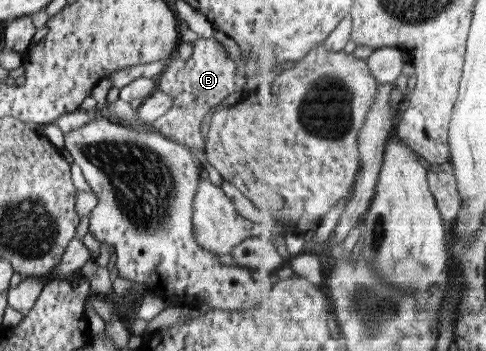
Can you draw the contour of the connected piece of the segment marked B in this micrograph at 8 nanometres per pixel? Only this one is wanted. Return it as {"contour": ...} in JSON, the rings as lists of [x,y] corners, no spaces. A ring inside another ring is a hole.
{"contour":[[[214,37],[198,39],[194,43],[193,53],[187,61],[183,61],[177,54],[167,63],[167,68],[157,76],[159,92],[169,95],[174,100],[173,106],[163,116],[153,120],[152,129],[165,135],[189,149],[203,149],[204,140],[201,134],[203,117],[210,109],[221,105],[229,95],[242,96],[246,81],[245,76],[239,75],[238,67],[242,64],[239,58],[226,53],[225,47],[218,43]]]}

